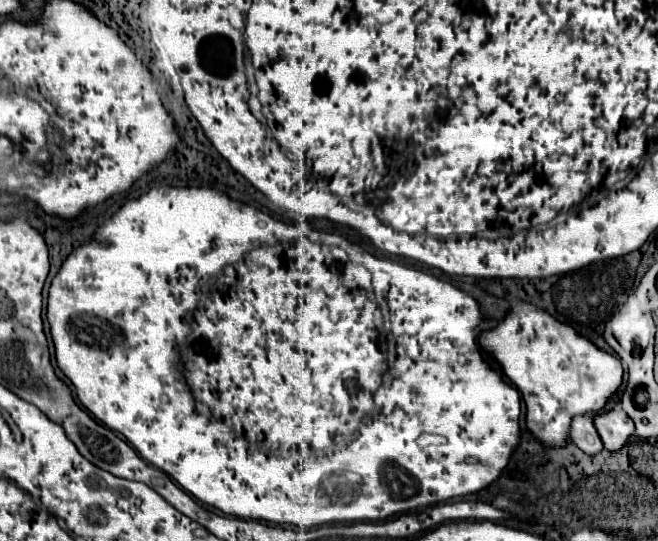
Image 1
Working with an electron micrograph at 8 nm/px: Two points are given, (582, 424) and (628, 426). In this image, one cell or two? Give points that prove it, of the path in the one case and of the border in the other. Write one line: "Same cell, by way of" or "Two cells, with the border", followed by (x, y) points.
Two cells, with the border (591, 415), (594, 427), (596, 428), (596, 431), (598, 432), (598, 435), (600, 436), (602, 443), (604, 444), (604, 448)

